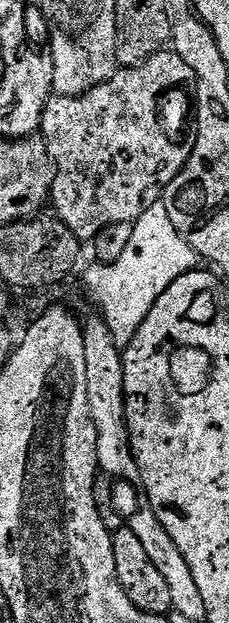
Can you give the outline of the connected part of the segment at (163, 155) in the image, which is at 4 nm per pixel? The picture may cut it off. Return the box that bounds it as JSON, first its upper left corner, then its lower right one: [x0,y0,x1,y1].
[41,50,197,242]

